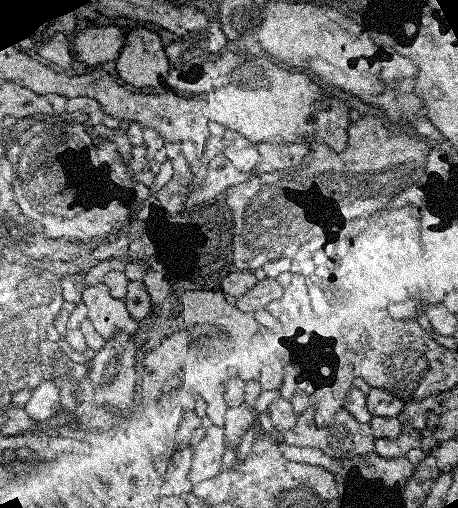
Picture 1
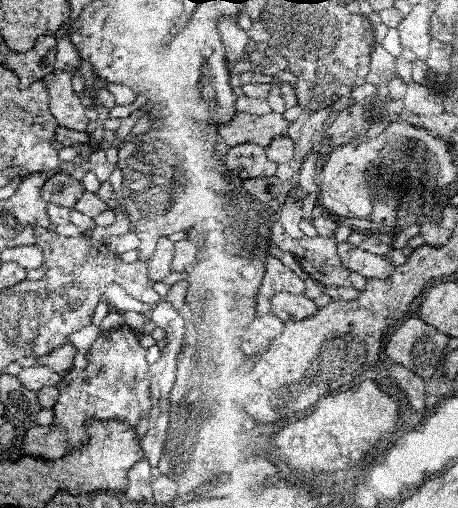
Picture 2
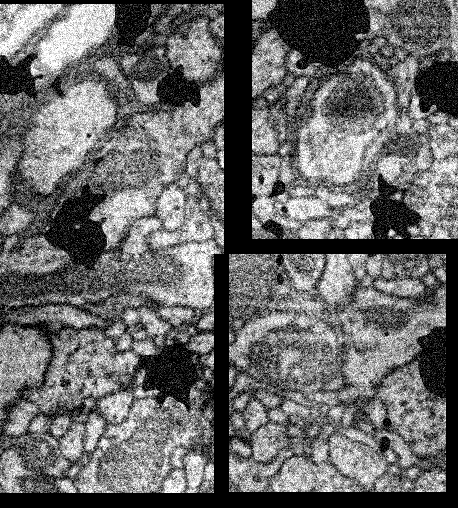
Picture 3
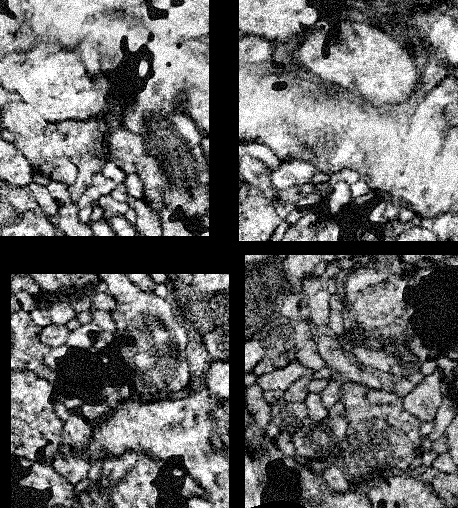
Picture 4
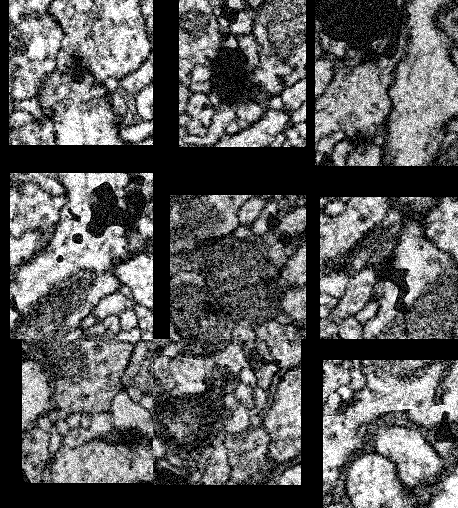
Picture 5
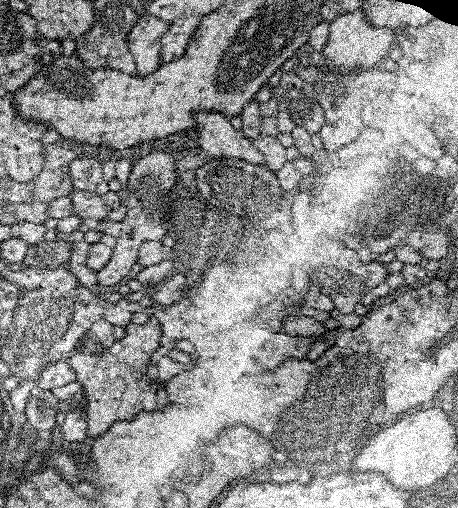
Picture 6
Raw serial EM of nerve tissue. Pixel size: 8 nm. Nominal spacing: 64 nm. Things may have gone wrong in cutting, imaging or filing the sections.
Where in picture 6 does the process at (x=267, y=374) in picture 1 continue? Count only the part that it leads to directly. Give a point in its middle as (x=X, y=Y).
(x=84, y=206)

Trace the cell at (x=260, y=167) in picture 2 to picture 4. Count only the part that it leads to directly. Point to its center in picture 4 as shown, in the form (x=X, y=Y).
(x=275, y=345)

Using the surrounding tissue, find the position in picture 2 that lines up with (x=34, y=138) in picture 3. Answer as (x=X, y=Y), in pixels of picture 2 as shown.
(x=340, y=454)

